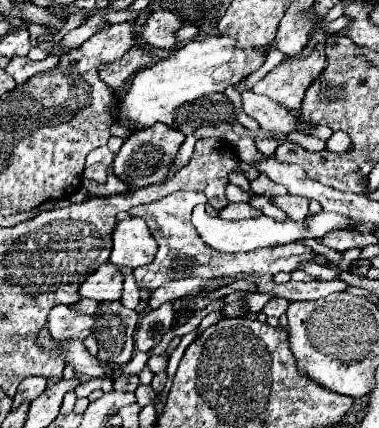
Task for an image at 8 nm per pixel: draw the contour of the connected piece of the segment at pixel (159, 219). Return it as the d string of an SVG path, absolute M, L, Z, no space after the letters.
M179 191L163 197L159 201L153 203L143 203L135 209L131 209L131 215L141 215L149 229L151 235L155 237L155 241L159 243L159 251L153 259L153 263L149 263L147 267L137 267L133 271L139 287L147 289L147 291L155 291L171 281L179 281L179 279L189 279L189 277L199 277L199 279L211 279L211 277L229 277L229 275L237 275L237 273L279 273L279 271L295 271L297 265L301 261L313 261L313 251L301 243L289 243L285 247L271 247L271 249L257 249L257 251L249 251L249 253L219 253L213 251L209 247L203 245L203 241L199 239L193 223L191 223L191 211L195 205L199 203L207 203L207 197L203 193L183 193Z

